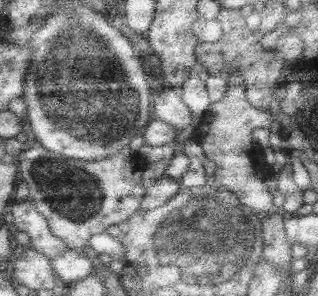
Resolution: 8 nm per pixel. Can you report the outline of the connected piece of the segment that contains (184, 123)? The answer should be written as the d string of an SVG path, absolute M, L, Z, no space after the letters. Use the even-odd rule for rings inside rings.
M174 88L160 92L154 104L154 118L166 124L172 124L178 130L178 134L194 122L190 108L182 102L180 90L174 90Z

